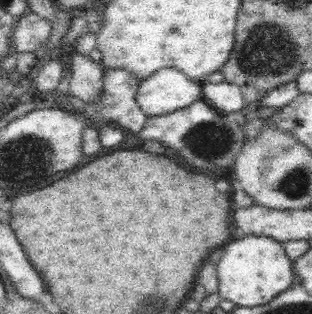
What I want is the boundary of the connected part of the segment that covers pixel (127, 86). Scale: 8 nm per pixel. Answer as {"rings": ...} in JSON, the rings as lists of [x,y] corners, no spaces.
{"rings":[[[103,70],[103,79],[102,98],[86,106],[90,119],[108,120],[126,131],[142,132],[148,118],[134,100],[141,80],[126,70]]]}

